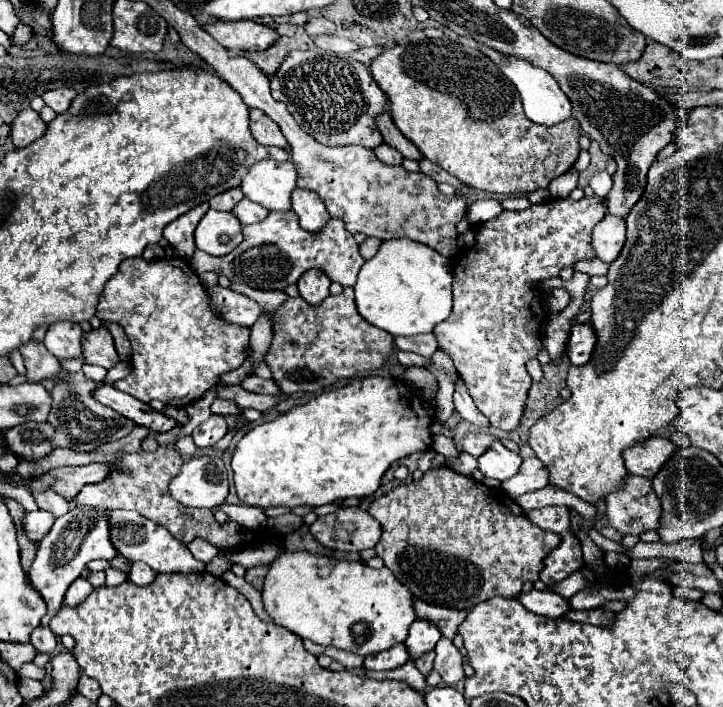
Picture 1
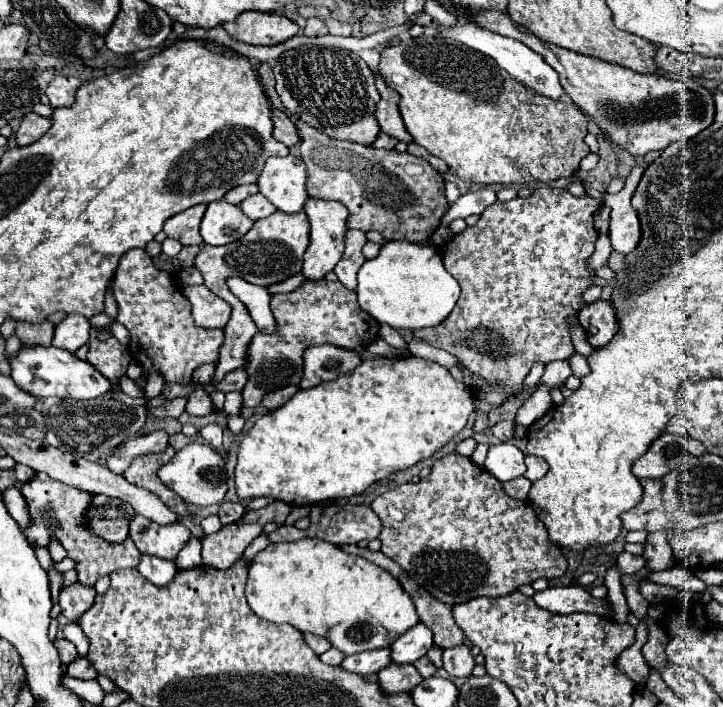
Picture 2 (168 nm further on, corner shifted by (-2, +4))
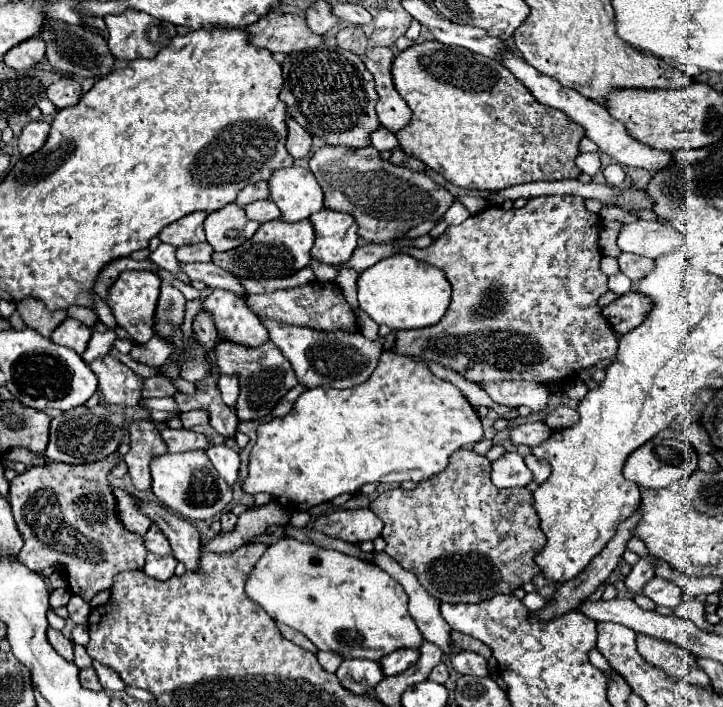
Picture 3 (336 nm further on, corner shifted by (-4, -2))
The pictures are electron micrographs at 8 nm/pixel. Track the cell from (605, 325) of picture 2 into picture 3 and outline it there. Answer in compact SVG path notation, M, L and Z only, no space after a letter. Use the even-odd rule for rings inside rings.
M628 292L618 296L610 306L602 310L602 316L612 324L616 336L624 336L626 332L634 330L642 324L648 312L648 298L640 296L638 292Z

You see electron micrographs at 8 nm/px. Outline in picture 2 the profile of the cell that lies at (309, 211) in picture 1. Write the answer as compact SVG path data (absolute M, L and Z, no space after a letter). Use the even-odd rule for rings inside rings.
M310 198L306 202L304 212L310 218L310 246L306 248L306 254L304 254L302 274L306 276L306 280L320 280L330 270L334 270L336 262L342 258L344 236L348 232L348 226L346 226L348 210L346 210L344 204L334 202L334 200L316 200L316 198Z

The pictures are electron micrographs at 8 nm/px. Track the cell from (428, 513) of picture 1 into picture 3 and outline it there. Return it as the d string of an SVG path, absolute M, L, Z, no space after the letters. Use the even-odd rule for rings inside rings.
M458 450L450 456L446 470L420 482L414 490L394 488L382 492L370 510L384 522L384 552L404 570L412 572L418 582L440 602L482 602L496 594L510 594L540 574L536 556L546 544L540 520L532 508L530 490L500 490L490 480L490 460L472 450Z

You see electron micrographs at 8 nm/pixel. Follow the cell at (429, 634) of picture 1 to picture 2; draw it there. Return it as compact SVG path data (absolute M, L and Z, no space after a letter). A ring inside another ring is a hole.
M418 622L390 646L390 658L396 664L414 664L432 648L432 644L434 640L430 628Z

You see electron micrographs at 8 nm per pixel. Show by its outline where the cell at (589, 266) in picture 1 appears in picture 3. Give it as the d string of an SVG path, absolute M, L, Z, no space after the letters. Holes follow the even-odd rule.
M624 252L618 256L618 264L620 264L620 272L626 274L632 282L644 278L654 268L652 260L640 258L640 256L634 256L634 254L624 254Z

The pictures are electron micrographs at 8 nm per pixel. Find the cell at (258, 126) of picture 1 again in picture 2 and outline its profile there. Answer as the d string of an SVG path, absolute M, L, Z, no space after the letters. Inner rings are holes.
M274 108L274 138L278 142L286 144L288 148L294 146L294 144L298 144L298 140L300 140L298 130L292 124L292 120L288 118L288 114L282 112L282 110L276 110L276 108Z

